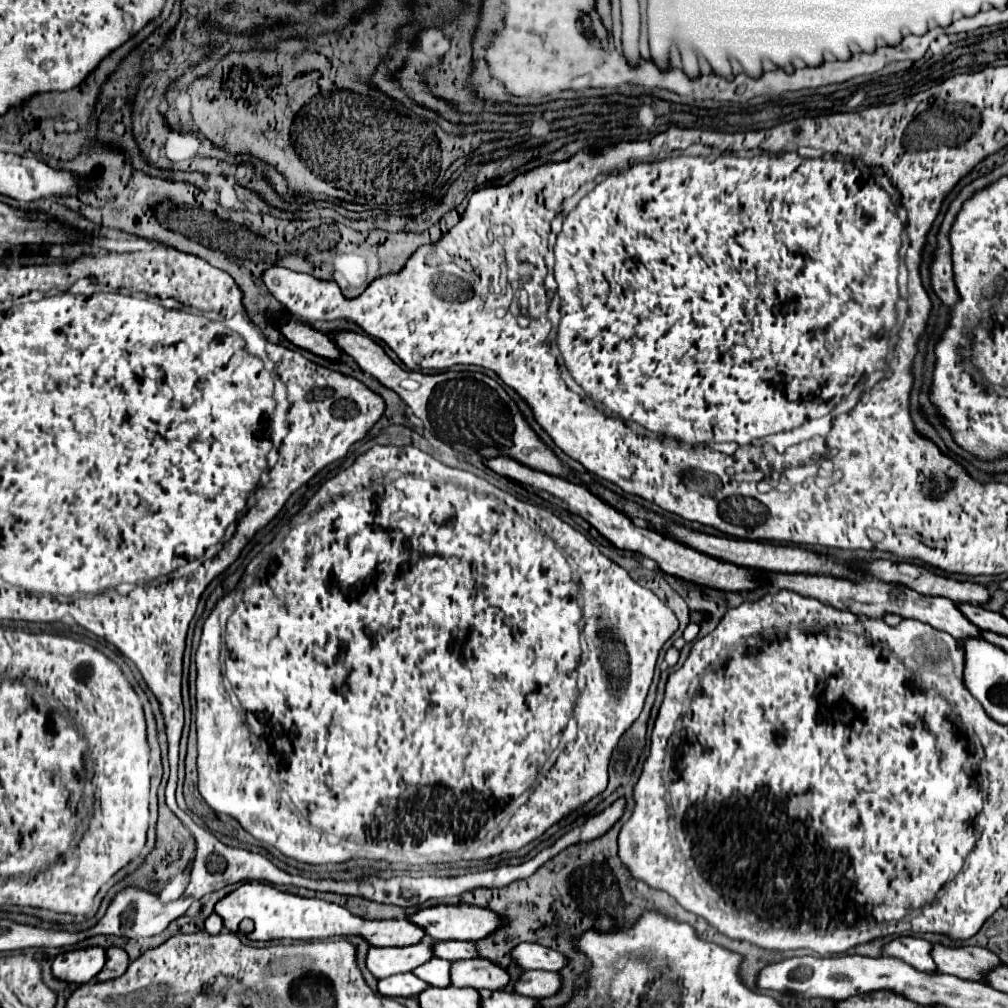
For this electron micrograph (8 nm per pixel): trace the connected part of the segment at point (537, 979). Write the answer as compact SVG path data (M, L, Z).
M525 970L519 982L515 984L515 992L531 998L549 998L559 992L561 988L561 974L559 972L545 972L545 970Z

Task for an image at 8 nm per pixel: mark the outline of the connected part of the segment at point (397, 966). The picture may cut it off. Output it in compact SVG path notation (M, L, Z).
M425 936L423 942L415 946L401 946L401 948L369 948L367 954L367 968L375 978L387 978L401 972L411 972L417 966L435 958L435 944L437 940Z

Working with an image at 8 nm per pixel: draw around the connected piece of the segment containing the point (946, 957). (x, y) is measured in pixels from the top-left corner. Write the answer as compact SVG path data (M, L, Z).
M933 944L933 960L937 964L937 972L957 976L961 980L981 982L981 984L987 984L989 972L1001 966L997 954L981 946L947 948L947 946Z

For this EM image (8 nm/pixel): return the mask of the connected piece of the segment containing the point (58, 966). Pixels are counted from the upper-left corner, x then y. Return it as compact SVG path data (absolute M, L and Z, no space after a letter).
M83 948L59 954L53 960L53 976L71 984L91 982L105 964L105 950L101 948Z

